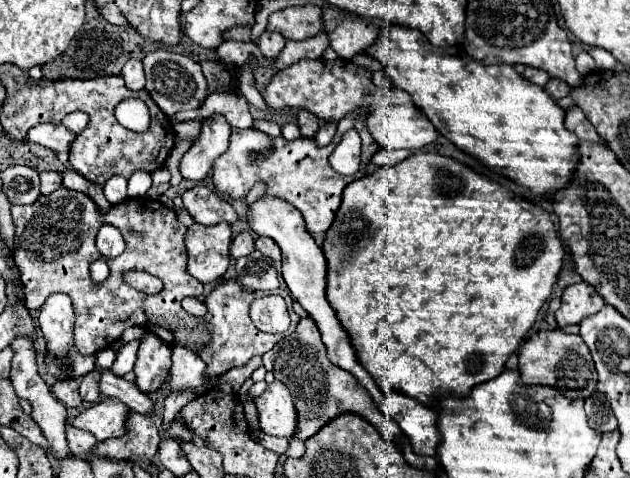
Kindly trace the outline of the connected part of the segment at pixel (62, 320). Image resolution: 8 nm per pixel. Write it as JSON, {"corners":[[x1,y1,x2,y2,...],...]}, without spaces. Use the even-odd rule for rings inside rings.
{"corners":[[53,293,45,301,39,313,39,329,43,331,43,337,47,341,47,367,49,373,55,375,57,379,75,379,81,375,87,375,89,371,95,369,95,357,81,355,75,349,73,343,73,323,75,323,75,313,73,313,73,301,65,293]]}

